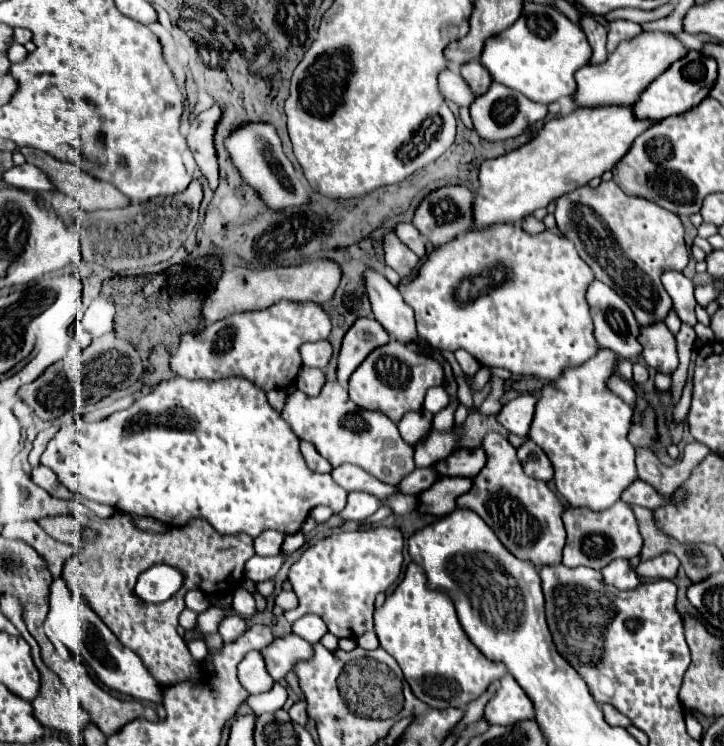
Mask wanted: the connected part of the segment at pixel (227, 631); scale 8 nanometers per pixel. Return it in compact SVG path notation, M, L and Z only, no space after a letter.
M228 614L220 620L218 634L222 636L224 642L228 642L228 640L236 640L236 636L240 636L240 632L244 632L244 628L246 628L246 620L242 620L236 614Z

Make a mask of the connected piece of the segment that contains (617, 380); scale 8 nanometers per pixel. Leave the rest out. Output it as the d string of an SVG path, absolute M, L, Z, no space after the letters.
M612 376L612 378L608 378L606 380L608 384L608 390L610 392L614 392L616 396L620 396L626 404L630 404L630 406L634 406L634 400L636 400L636 392L634 392L634 388L632 388L632 384L628 384L626 380L622 380L620 376Z

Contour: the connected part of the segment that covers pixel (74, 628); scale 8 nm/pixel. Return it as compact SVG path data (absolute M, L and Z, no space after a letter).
M58 578L50 586L50 610L46 616L46 626L54 632L56 638L60 638L68 650L82 658L84 664L88 664L94 674L100 678L100 682L116 692L134 696L138 700L150 700L160 702L162 690L158 682L148 674L142 660L128 648L124 648L118 638L112 634L112 630L100 620L100 616L88 606L86 600L72 594L68 586L60 586Z

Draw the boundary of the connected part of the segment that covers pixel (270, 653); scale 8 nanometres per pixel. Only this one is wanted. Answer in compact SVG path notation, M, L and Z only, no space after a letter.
M296 634L276 638L268 648L262 650L262 654L264 654L264 660L266 660L268 672L276 682L284 680L286 674L292 672L292 668L298 662L308 662L314 656L312 644L302 640Z

